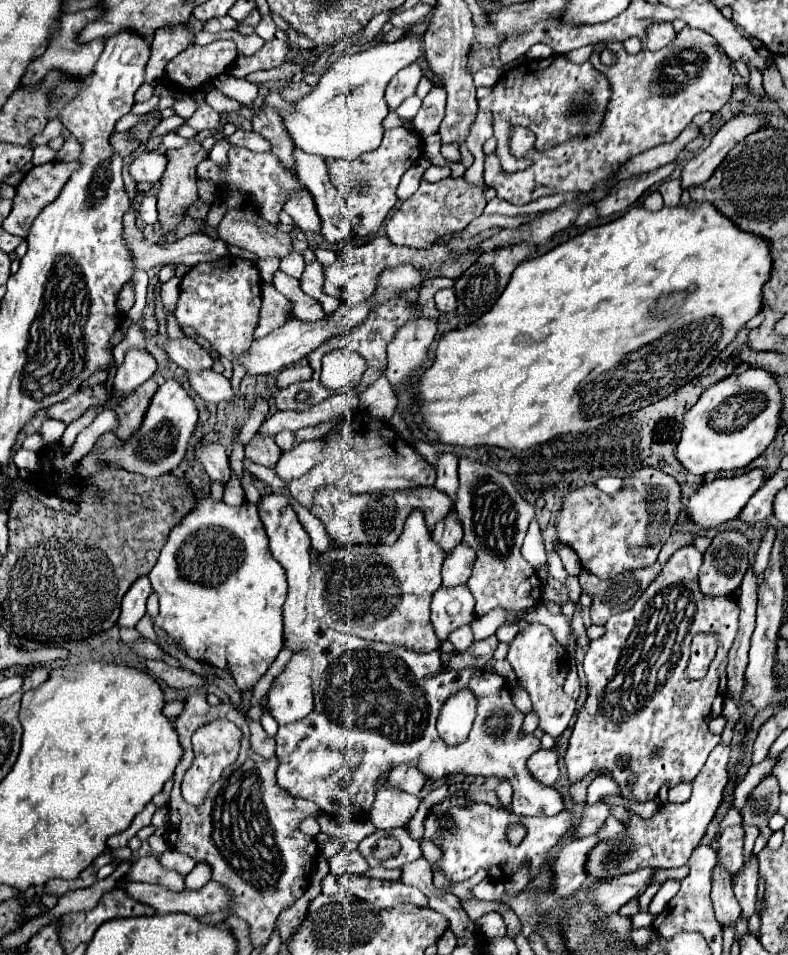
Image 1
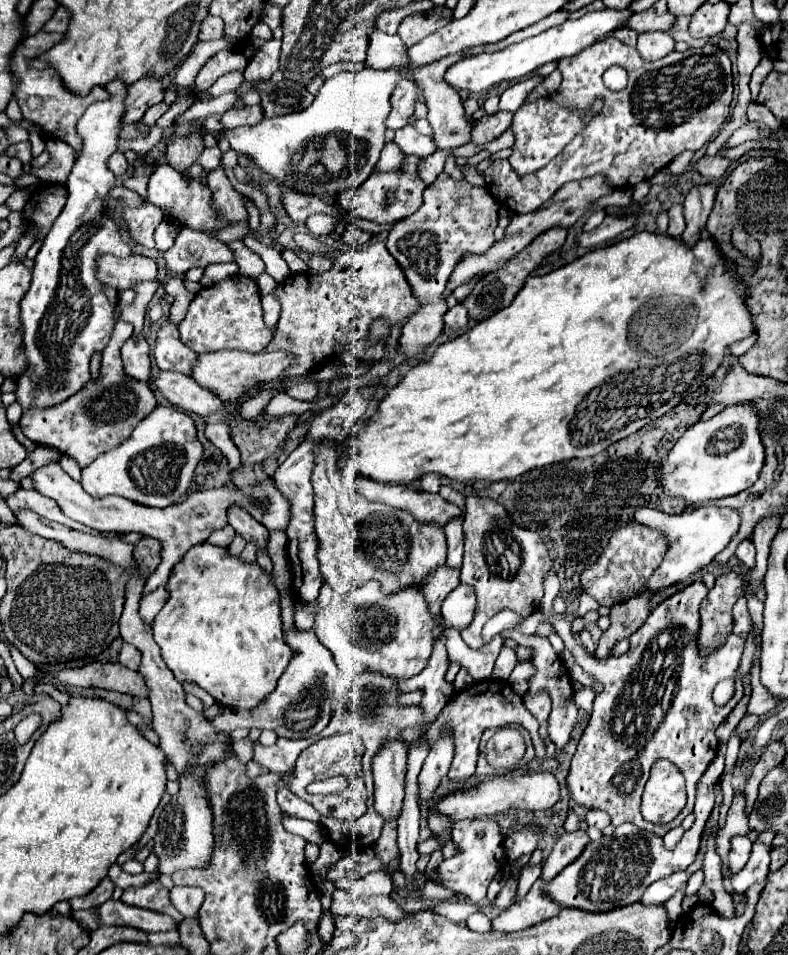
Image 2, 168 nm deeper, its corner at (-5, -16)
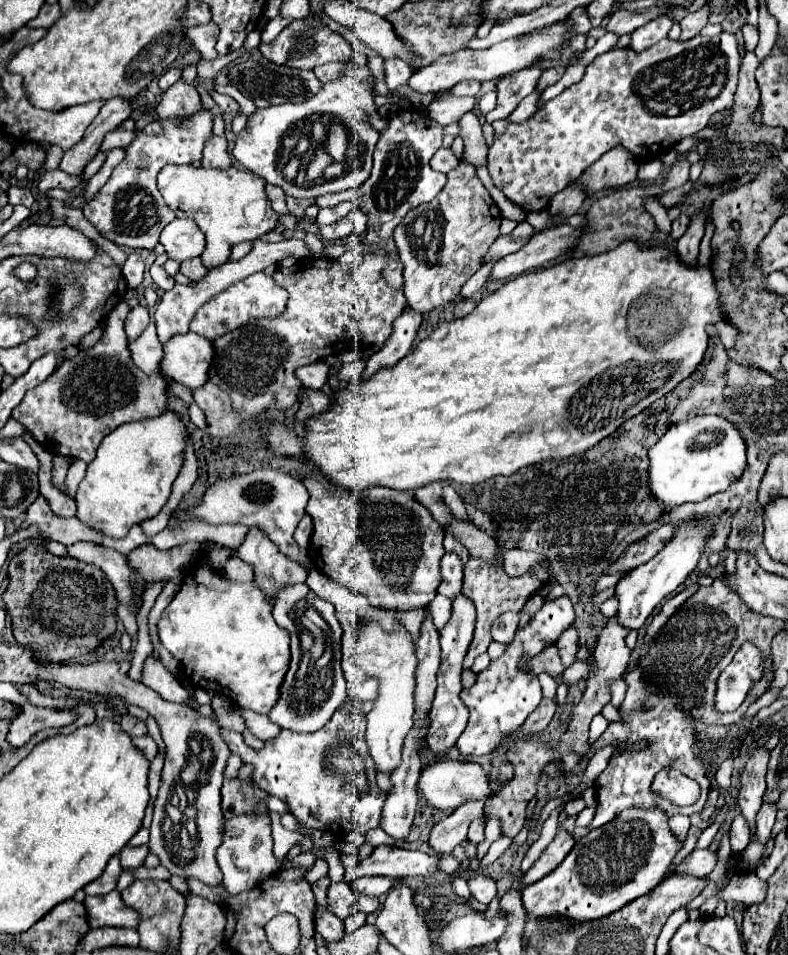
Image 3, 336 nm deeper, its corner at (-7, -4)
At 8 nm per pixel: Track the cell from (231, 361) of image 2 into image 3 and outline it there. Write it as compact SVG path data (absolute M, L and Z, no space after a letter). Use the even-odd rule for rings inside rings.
M187 332L185 336L173 336L165 348L163 372L171 380L195 390L207 384L209 370L215 358L213 340Z

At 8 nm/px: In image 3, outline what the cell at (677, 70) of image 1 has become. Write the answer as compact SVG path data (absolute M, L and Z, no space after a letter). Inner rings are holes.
M721 32L715 38L695 36L677 42L665 38L645 52L635 52L627 46L599 54L587 64L585 74L577 84L549 100L531 120L507 126L501 136L495 134L487 160L491 180L513 204L521 206L525 212L539 212L547 208L553 194L567 188L585 168L619 144L629 150L637 162L663 158L671 146L701 132L715 112L733 106L739 64L737 38L731 32Z

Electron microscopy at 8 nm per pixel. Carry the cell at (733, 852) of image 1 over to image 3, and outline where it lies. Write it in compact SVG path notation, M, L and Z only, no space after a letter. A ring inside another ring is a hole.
M737 816L733 820L729 834L731 834L731 848L733 848L735 854L741 852L745 848L745 844L749 844L749 840L751 840L751 830L749 830L749 826L747 826L743 816Z

